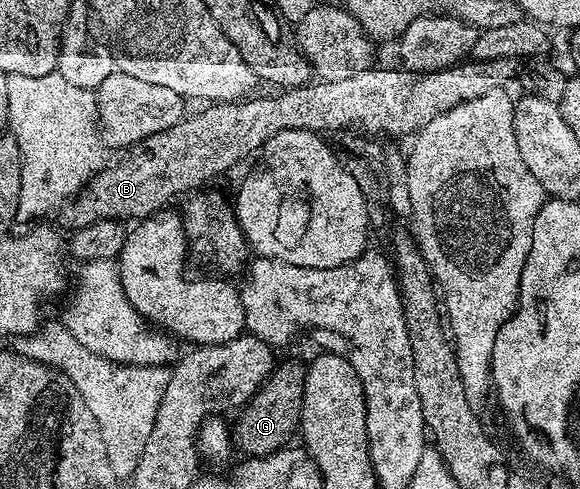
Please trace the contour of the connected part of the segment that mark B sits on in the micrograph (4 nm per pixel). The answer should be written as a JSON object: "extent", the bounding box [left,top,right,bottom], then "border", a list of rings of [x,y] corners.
{"extent":[57,58,519,230],"border":[[[512,58],[471,59],[439,72],[417,73],[375,66],[352,78],[318,80],[263,100],[211,103],[203,107],[206,108],[203,112],[187,115],[176,126],[144,138],[129,154],[123,155],[126,156],[123,160],[107,163],[73,200],[61,206],[57,223],[63,229],[77,230],[101,220],[137,222],[148,218],[174,202],[170,200],[181,192],[189,193],[194,190],[189,188],[213,176],[222,176],[253,152],[255,155],[280,130],[336,134],[354,129],[375,138],[413,137],[432,118],[440,118],[440,114],[448,114],[448,110],[472,102],[472,98],[484,98],[491,90],[506,88],[509,80],[519,75],[518,67],[519,61]]]}

